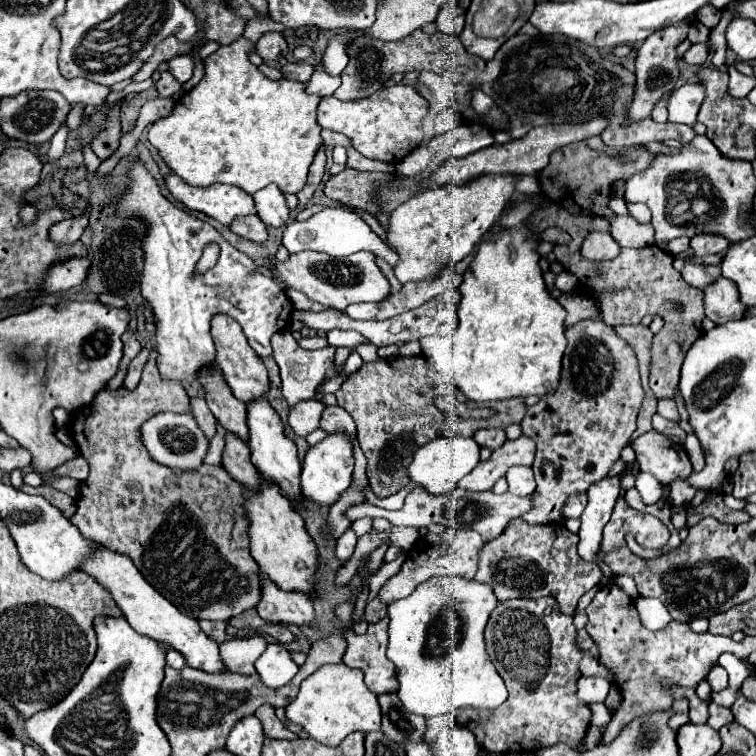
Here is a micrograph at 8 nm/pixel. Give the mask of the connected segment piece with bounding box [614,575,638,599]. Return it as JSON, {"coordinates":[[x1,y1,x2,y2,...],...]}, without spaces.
{"coordinates":[[622,575,622,577,616,577,614,583,616,583,622,591,626,591,632,599,638,597,638,591,636,591,636,585,634,585,634,579,632,579,632,577,624,577,624,575]]}

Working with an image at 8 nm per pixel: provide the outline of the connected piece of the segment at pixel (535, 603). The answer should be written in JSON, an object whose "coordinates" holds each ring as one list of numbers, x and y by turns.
{"coordinates":[[540,597,540,599,508,599,500,601,496,611,492,611,486,629,486,651,490,655,490,661,498,669,500,677,506,683,508,699,500,707,484,713,476,711,456,711,456,721,464,727,468,727,480,749,488,753,532,753,544,747,552,747,556,743,566,743,574,751,578,751,582,739,586,737,586,731,592,721,592,711,584,707,582,703,576,703,576,697,572,691,576,691,576,679,578,673,578,661,580,661,580,649,574,645,576,639,576,627,572,623,572,617,562,615,558,609,556,599,552,597]]}

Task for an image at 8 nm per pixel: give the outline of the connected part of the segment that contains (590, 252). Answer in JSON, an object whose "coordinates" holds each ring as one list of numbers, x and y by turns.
{"coordinates":[[590,233,582,243,582,255,590,261,614,261,620,251,618,241,610,233]]}

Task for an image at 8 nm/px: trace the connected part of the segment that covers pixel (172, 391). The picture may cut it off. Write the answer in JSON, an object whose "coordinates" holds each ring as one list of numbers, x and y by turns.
{"coordinates":[[152,351,136,389,120,387,116,391,100,391,68,427,74,443,80,445,78,451,90,465,88,479,80,483,80,501,76,503,78,509,70,521,88,539,128,555,144,579,184,615,194,619,224,621,256,607,260,599,260,583,256,579,258,565,248,551,248,519,242,509,246,499,244,487,234,481,222,465,202,465,196,471,184,473,150,459,140,439,140,427,144,421,162,411,190,411,190,397,186,395,184,387,178,381,162,379,156,359,158,353]]}

